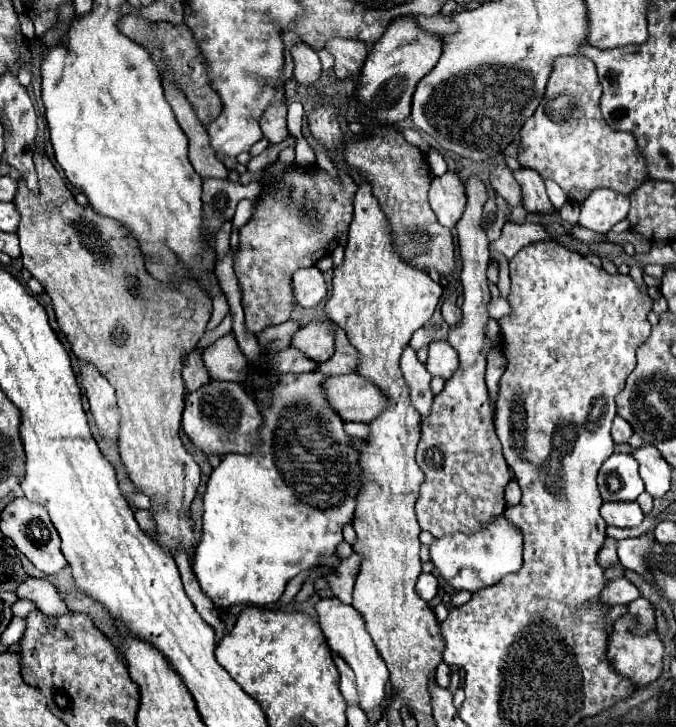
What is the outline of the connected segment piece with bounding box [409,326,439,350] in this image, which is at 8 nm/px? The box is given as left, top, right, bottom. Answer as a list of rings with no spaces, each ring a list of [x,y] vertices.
[[[433,326],[433,328],[419,328],[419,330],[413,334],[409,346],[411,346],[413,350],[419,350],[419,348],[423,348],[423,346],[429,346],[429,344],[433,342],[437,330],[439,330],[439,326]]]

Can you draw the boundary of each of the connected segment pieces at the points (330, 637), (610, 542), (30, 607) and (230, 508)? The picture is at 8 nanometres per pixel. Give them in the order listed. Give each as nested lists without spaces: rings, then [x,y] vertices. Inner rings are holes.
[[[321,598],[315,604],[315,610],[319,614],[319,624],[327,638],[329,648],[337,656],[341,656],[357,676],[357,692],[359,692],[361,710],[373,710],[385,698],[385,686],[389,682],[389,672],[373,644],[369,632],[365,632],[365,620],[361,620],[361,614],[353,606],[347,606],[337,598]]]
[[[605,538],[605,544],[599,550],[599,554],[597,554],[597,562],[599,562],[601,568],[609,570],[609,568],[613,568],[613,566],[619,564],[615,550],[617,550],[617,542],[613,538]]]
[[[17,600],[15,604],[13,604],[13,616],[21,616],[21,618],[25,618],[29,612],[33,612],[37,606],[33,604],[33,602],[29,602],[29,600]]]
[[[307,372],[307,374],[283,374],[277,376],[275,382],[271,384],[273,392],[273,406],[265,412],[263,416],[263,428],[261,428],[261,446],[253,454],[225,454],[221,464],[211,472],[211,478],[207,482],[207,492],[205,492],[205,504],[203,504],[203,538],[195,548],[193,554],[193,564],[191,570],[195,578],[199,580],[201,590],[211,598],[215,608],[225,610],[229,606],[237,604],[253,604],[253,606],[267,606],[273,604],[281,598],[285,592],[285,586],[291,578],[295,578],[299,572],[313,568],[319,564],[319,558],[323,554],[333,554],[335,548],[343,542],[341,528],[343,524],[351,522],[353,510],[355,510],[355,496],[359,492],[359,482],[361,482],[361,468],[359,468],[359,458],[357,450],[349,446],[349,436],[343,432],[343,420],[329,408],[325,402],[325,396],[321,392],[321,382],[327,380],[325,374],[321,372]]]

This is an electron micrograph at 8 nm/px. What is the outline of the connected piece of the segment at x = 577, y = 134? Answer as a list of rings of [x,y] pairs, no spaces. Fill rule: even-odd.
[[[579,54],[557,58],[547,82],[545,98],[541,100],[535,114],[521,128],[523,152],[519,154],[517,160],[525,168],[537,170],[543,178],[555,180],[567,194],[573,190],[589,194],[595,188],[611,188],[621,194],[633,192],[641,182],[647,180],[647,168],[641,162],[641,156],[637,154],[635,138],[625,132],[615,132],[607,126],[599,110],[599,100],[601,100],[601,84],[597,78],[595,64]]]

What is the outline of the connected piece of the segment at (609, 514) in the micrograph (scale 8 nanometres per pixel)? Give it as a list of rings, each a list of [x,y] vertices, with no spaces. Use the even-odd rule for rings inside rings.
[[[603,502],[601,516],[609,526],[635,528],[643,522],[643,512],[637,502]]]

